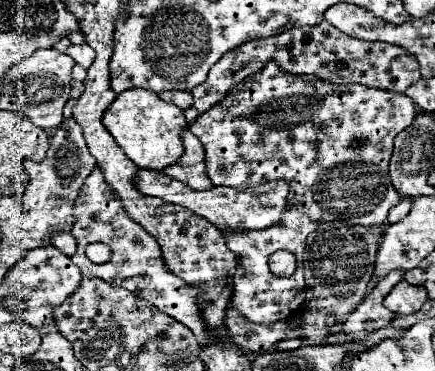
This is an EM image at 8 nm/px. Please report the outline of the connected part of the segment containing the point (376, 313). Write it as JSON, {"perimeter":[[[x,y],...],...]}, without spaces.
{"perimeter":[[[403,271],[387,273],[387,277],[383,277],[373,287],[373,291],[357,305],[357,309],[347,317],[347,325],[343,323],[343,331],[355,335],[355,339],[361,339],[365,333],[387,327],[395,315],[383,307],[383,299],[401,279],[403,279]]]}

